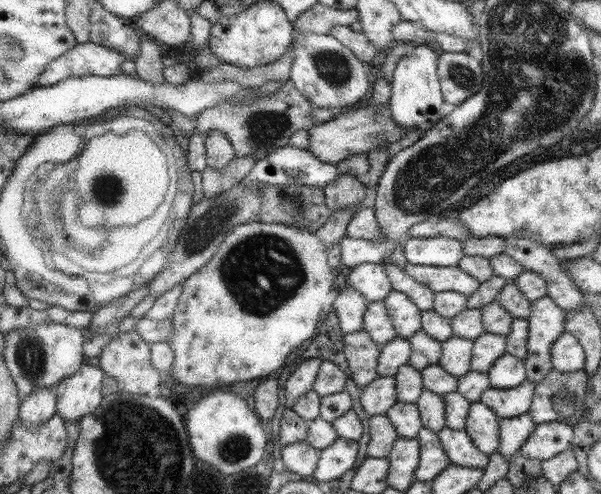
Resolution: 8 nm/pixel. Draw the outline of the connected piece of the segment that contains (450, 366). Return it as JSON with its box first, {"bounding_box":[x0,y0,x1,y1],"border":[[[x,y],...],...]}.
{"bounding_box":[437,336,473,379],"border":[[[452,336],[441,342],[441,357],[437,365],[443,367],[443,370],[455,379],[462,377],[471,371],[469,365],[472,347],[473,343],[467,339]]]}

